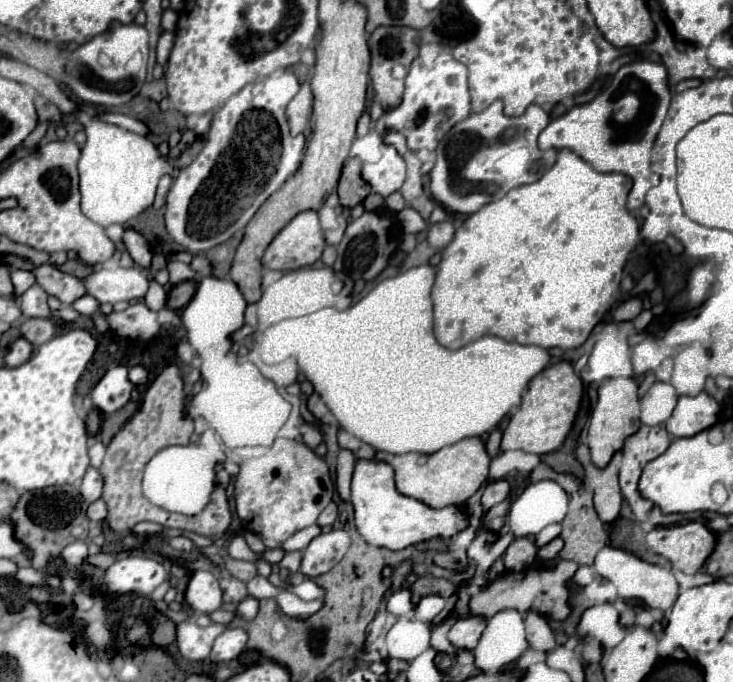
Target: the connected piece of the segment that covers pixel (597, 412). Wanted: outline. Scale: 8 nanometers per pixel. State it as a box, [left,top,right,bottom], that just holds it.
[589,379,639,467]

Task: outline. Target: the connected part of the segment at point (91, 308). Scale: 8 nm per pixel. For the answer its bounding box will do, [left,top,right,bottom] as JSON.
[73,295,99,315]

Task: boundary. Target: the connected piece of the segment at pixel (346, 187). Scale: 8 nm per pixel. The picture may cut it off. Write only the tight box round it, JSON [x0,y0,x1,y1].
[339,157,371,207]

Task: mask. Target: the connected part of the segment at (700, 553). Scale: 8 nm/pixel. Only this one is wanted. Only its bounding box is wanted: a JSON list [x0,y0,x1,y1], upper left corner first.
[647,521,715,575]

